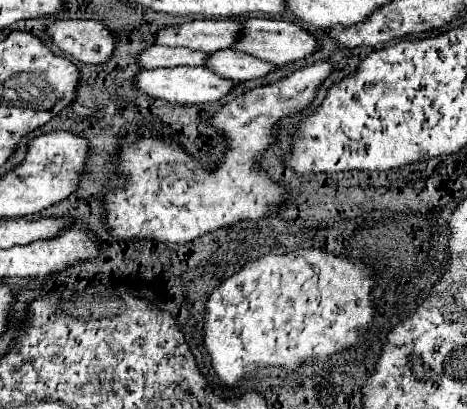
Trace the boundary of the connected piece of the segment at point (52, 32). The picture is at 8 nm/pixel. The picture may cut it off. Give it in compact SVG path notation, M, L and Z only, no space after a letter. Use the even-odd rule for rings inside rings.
M55 19L45 29L47 37L63 53L81 63L103 63L113 53L115 39L99 21Z

